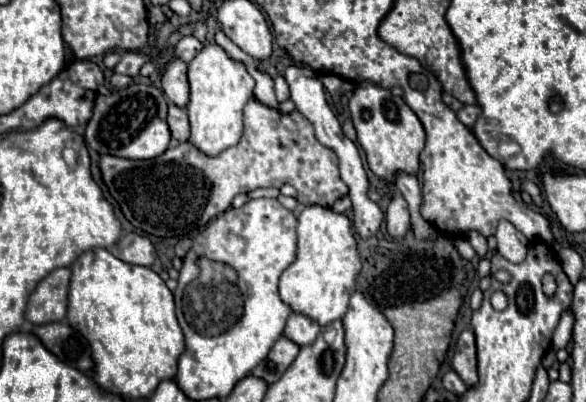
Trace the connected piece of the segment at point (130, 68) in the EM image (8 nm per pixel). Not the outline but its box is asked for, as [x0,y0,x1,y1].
[114,51,152,77]

